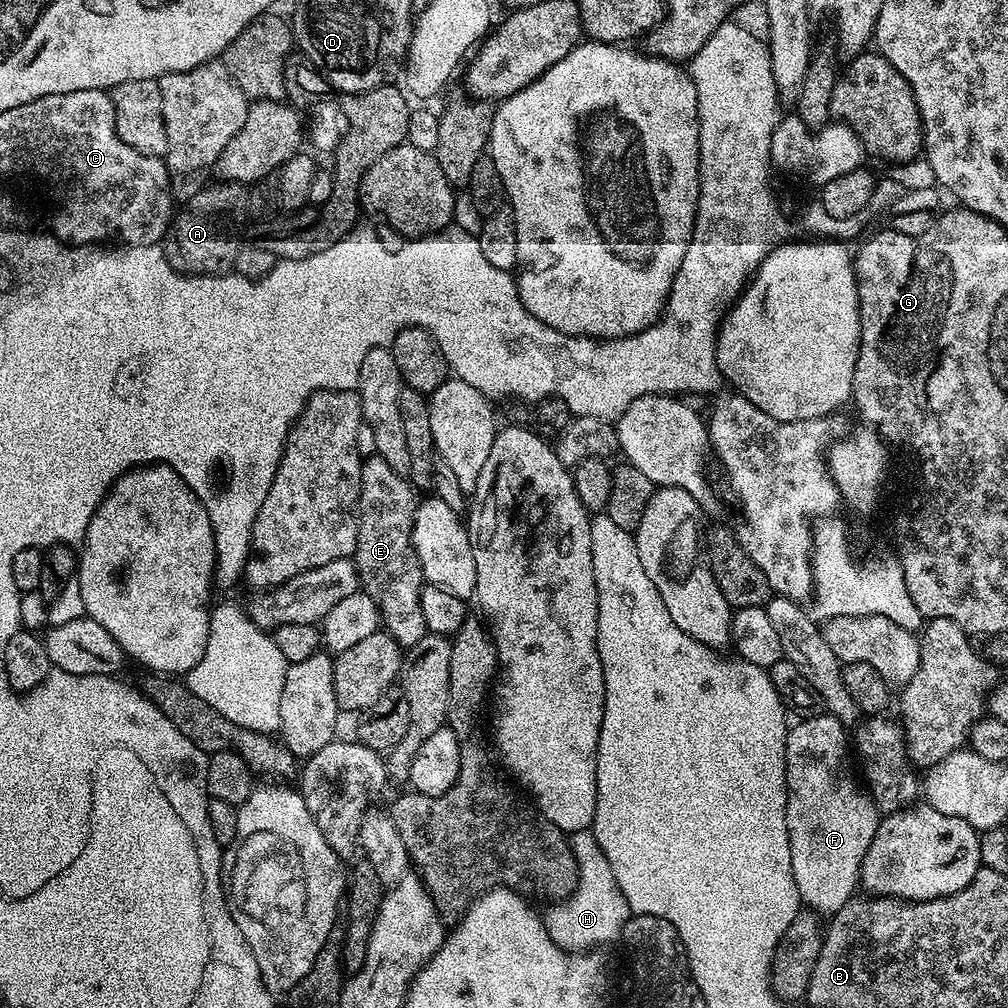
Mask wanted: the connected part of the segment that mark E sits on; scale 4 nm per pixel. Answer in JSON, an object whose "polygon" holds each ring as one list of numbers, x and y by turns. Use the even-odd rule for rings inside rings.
{"polygon":[[369,456,369,460,367,457,360,466,354,563,361,589,370,594,378,606,383,631,392,635,401,649,407,650,428,632,420,601,420,591,426,581,412,545,412,518,418,496,412,484,391,466,386,466,382,457]]}

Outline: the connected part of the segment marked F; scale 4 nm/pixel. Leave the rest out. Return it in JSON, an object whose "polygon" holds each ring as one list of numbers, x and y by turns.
{"polygon":[[808,714,800,718,793,728,791,725,786,733,785,739,789,742,788,780,791,785,791,804,788,807,788,823,792,834,790,862,794,886,798,886,801,905,821,917,831,918,838,910,842,910,842,906,846,906,846,902,857,891,862,858,874,838,874,830,880,825,882,813,876,801,869,796,867,787,858,779,850,755,849,729,837,716]]}

